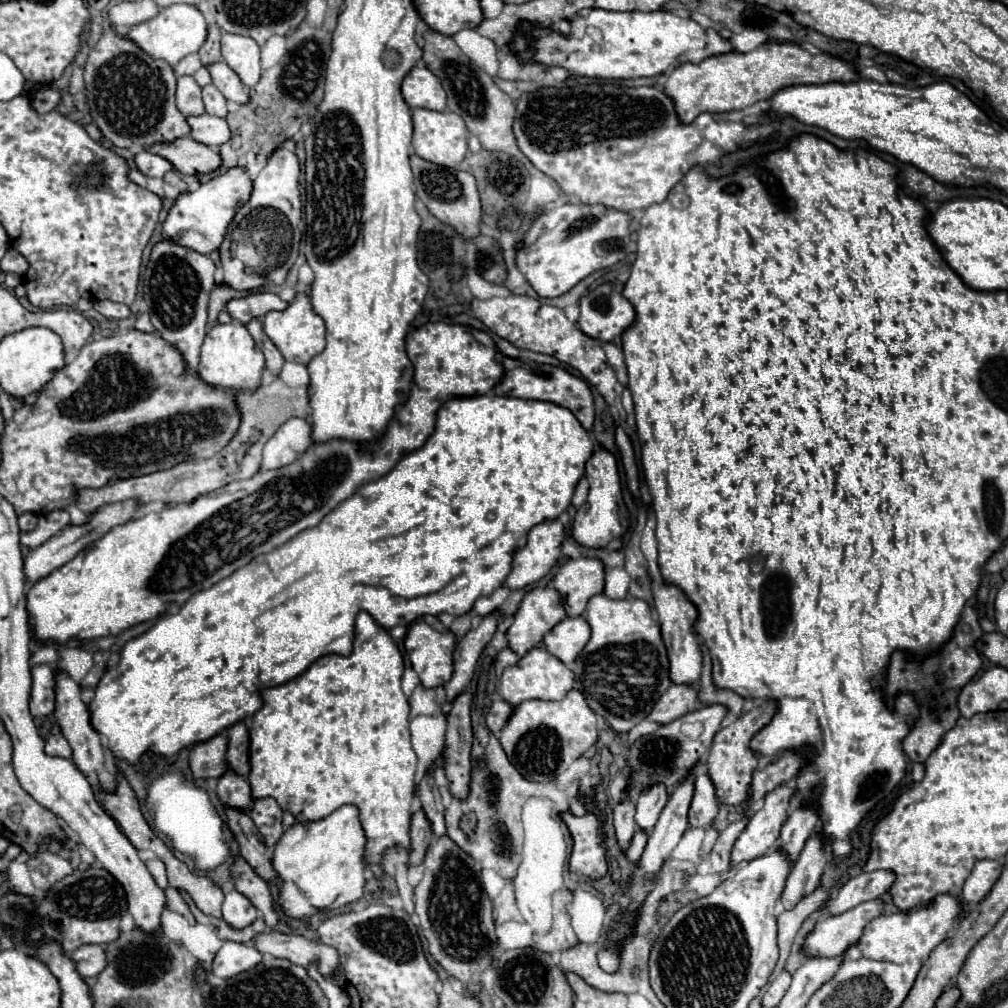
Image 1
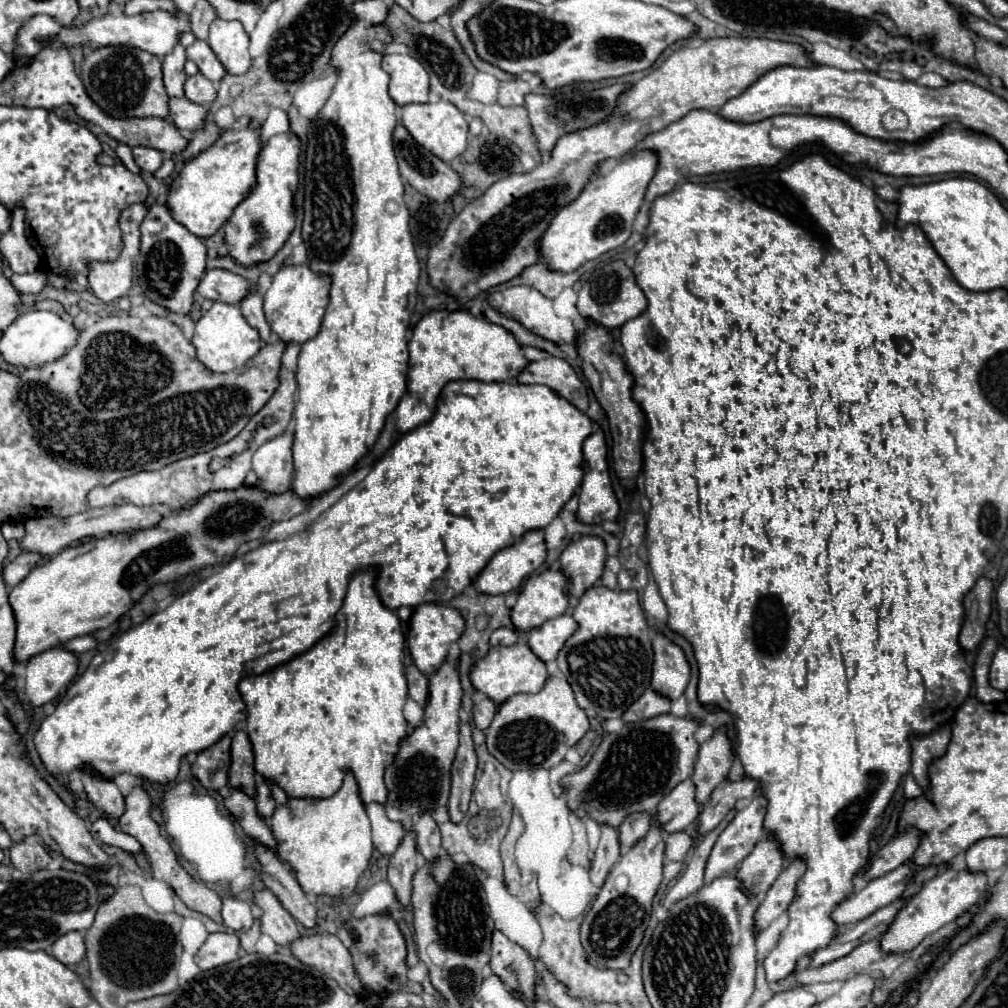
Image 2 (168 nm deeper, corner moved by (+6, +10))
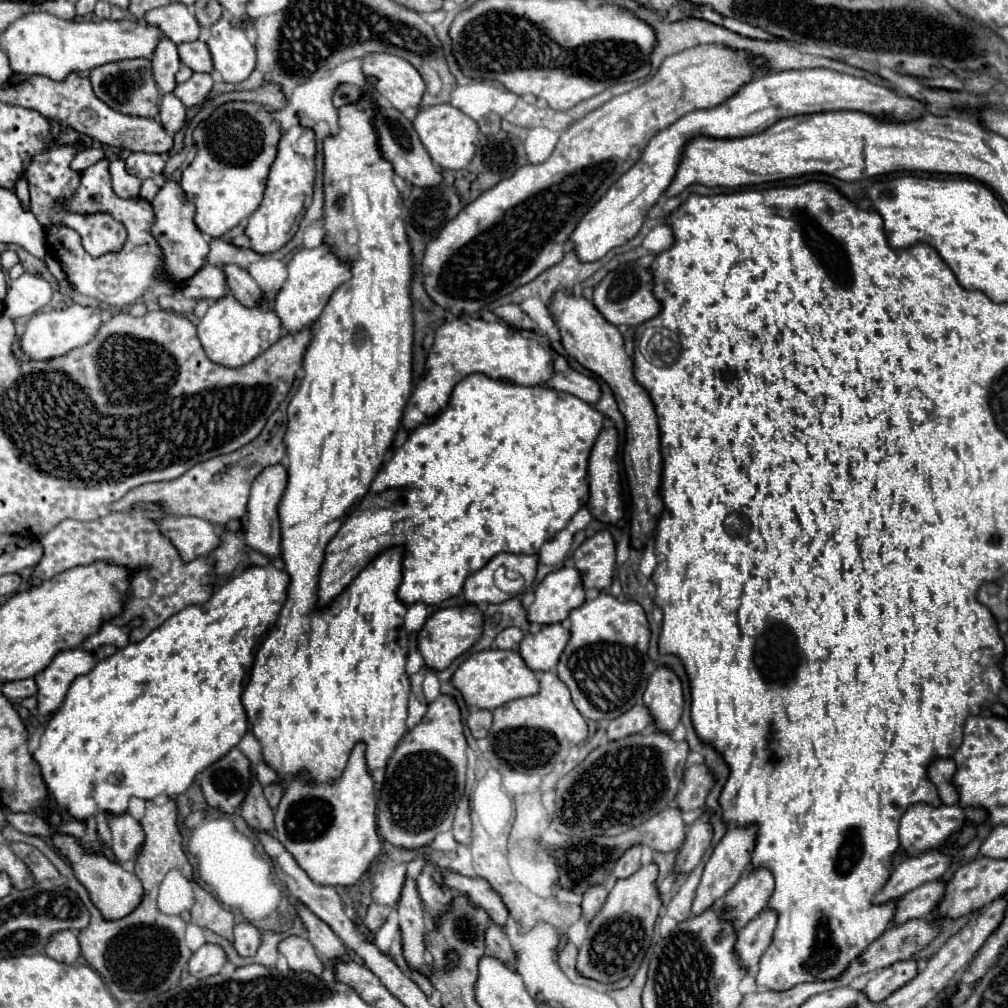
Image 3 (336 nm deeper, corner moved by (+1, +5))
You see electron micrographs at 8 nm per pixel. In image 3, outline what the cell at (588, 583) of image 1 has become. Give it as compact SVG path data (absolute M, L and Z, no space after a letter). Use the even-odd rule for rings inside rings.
M599 531L589 537L573 553L573 561L581 573L585 589L607 589L615 571L615 543L609 531Z

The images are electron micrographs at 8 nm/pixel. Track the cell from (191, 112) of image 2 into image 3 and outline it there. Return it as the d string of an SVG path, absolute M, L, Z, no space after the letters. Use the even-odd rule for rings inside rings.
M173 93L163 95L161 107L159 107L159 121L161 121L161 125L165 127L165 131L169 135L175 135L179 129L185 127L185 123L187 123L187 109Z

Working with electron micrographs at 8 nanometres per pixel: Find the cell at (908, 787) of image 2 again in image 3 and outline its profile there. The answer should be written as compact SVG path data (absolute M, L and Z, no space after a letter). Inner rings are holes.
M913 803L907 807L905 815L901 817L901 827L899 827L901 851L905 855L921 855L925 851L937 849L953 831L959 831L967 819L973 823L983 823L987 819L987 815L983 809L963 809L959 805L933 807L929 803Z

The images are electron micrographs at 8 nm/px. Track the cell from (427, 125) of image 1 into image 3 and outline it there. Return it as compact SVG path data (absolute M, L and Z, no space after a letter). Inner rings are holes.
M445 103L445 105L419 109L419 113L413 121L413 127L415 127L421 143L429 151L433 163L439 165L441 169L465 169L471 163L473 153L477 149L477 141L479 141L479 127L471 117L467 117L453 105Z

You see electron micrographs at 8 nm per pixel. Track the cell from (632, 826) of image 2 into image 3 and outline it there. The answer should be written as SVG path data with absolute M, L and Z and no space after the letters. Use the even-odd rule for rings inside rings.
M633 845L631 849L627 849L619 857L619 861L615 863L615 869L613 869L617 879L629 877L629 875L633 875L639 869L639 865L641 865L641 851L643 851L643 845Z

